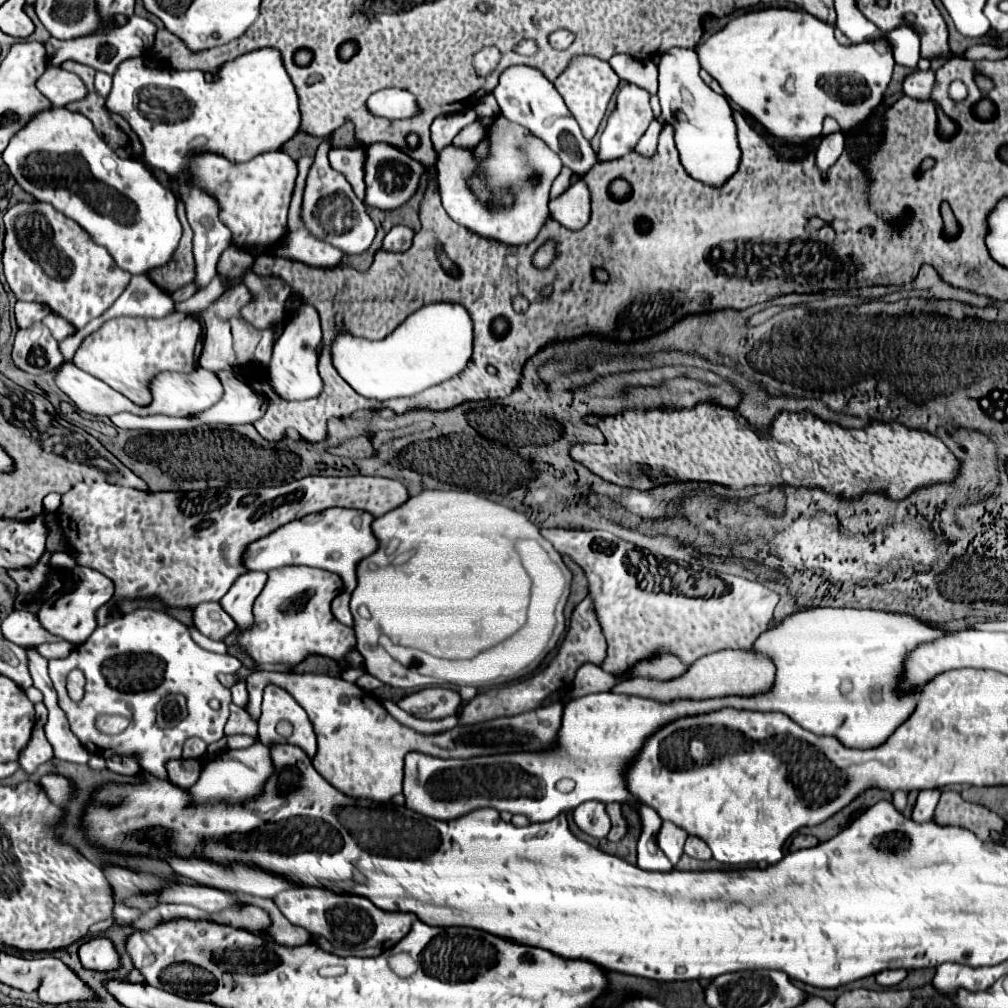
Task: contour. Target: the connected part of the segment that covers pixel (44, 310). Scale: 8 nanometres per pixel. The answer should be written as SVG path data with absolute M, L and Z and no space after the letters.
M18 301L16 307L14 307L14 313L16 313L18 327L26 329L32 323L42 321L50 313L50 309L46 305L42 305L42 303L22 303L22 301Z

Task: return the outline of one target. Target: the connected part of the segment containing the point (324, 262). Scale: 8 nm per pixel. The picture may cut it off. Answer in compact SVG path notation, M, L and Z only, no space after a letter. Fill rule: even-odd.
M308 155L298 159L298 179L296 179L294 197L290 203L288 233L272 253L276 257L292 259L313 267L334 267L340 263L342 251L311 235L306 223L302 221L302 195L304 195L306 177L312 163L314 163L314 157L308 157Z

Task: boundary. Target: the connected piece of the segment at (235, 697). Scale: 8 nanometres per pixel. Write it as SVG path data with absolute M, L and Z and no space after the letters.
M236 681L230 691L232 694L232 703L236 703L238 707L246 707L248 693L246 693L246 687L244 687L244 681Z

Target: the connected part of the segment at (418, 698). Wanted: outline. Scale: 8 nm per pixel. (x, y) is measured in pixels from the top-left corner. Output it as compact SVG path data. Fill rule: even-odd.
M428 687L398 701L398 707L418 719L444 719L458 713L460 695L446 687Z

